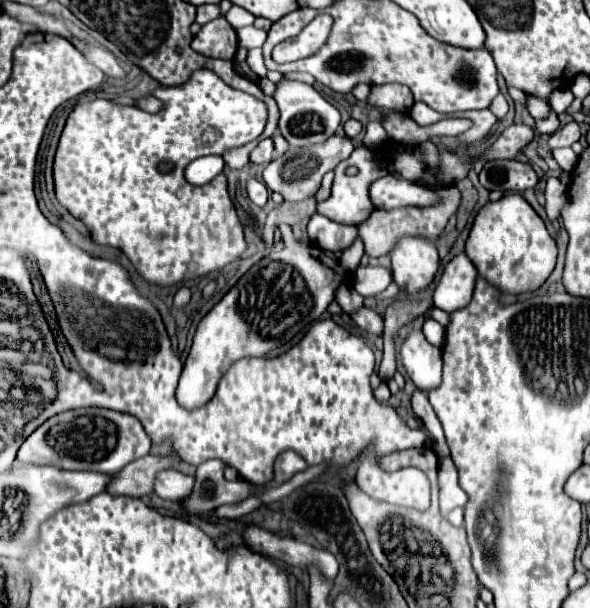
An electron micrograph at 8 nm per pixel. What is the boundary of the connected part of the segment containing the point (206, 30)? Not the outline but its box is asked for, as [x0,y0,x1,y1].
[191,16,239,60]

